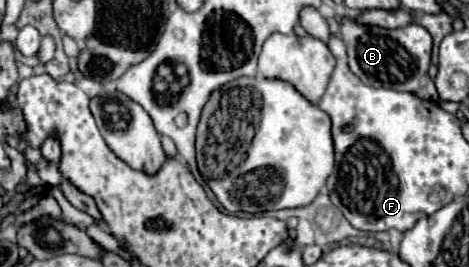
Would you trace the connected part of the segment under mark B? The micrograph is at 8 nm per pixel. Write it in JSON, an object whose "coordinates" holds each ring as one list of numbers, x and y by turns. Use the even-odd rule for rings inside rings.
{"coordinates":[[351,18,341,22,341,38,347,46,349,68,363,80,363,84,373,88,391,88,419,94,423,98,435,98,429,94,425,84,431,84,427,78,429,60,431,60,431,34,419,24,411,22,403,28,385,30,385,28,363,28]]}

